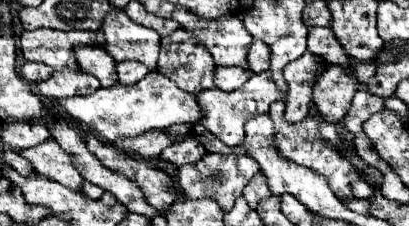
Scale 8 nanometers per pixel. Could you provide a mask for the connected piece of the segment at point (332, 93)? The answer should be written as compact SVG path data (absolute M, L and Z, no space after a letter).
M329 66L321 76L323 78L319 78L313 88L313 102L329 122L341 120L347 114L359 84L353 76L345 74L341 66Z

